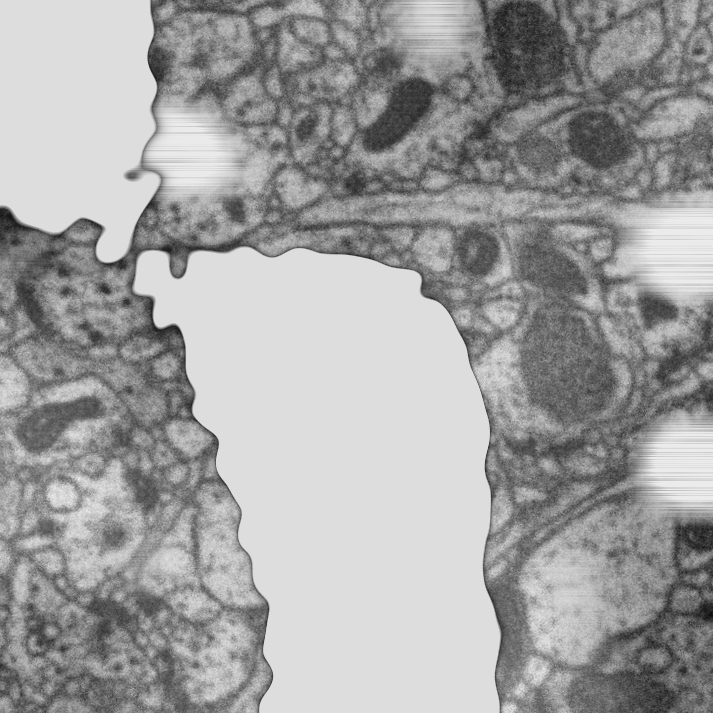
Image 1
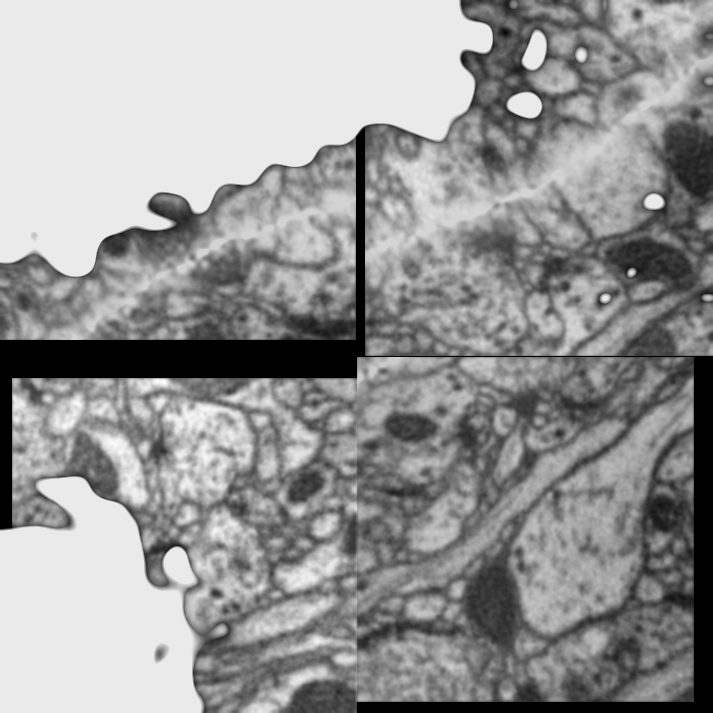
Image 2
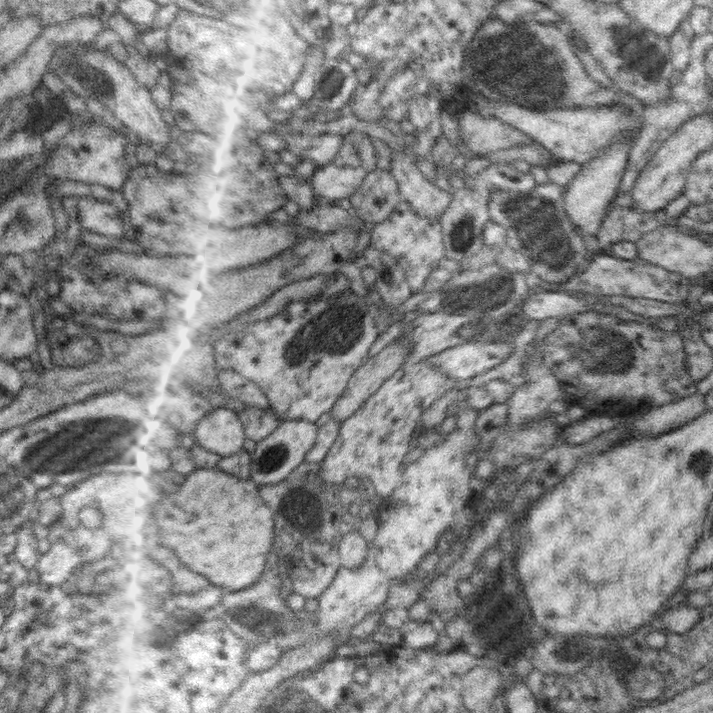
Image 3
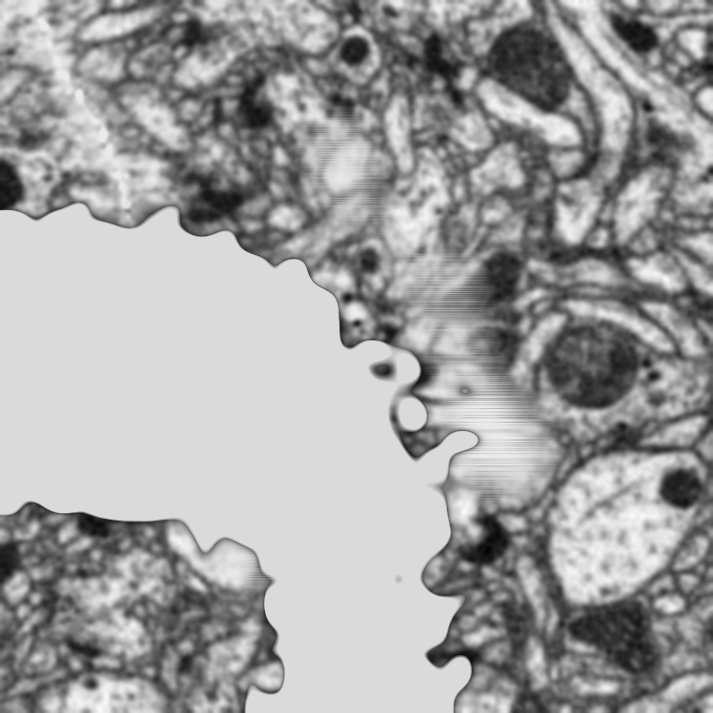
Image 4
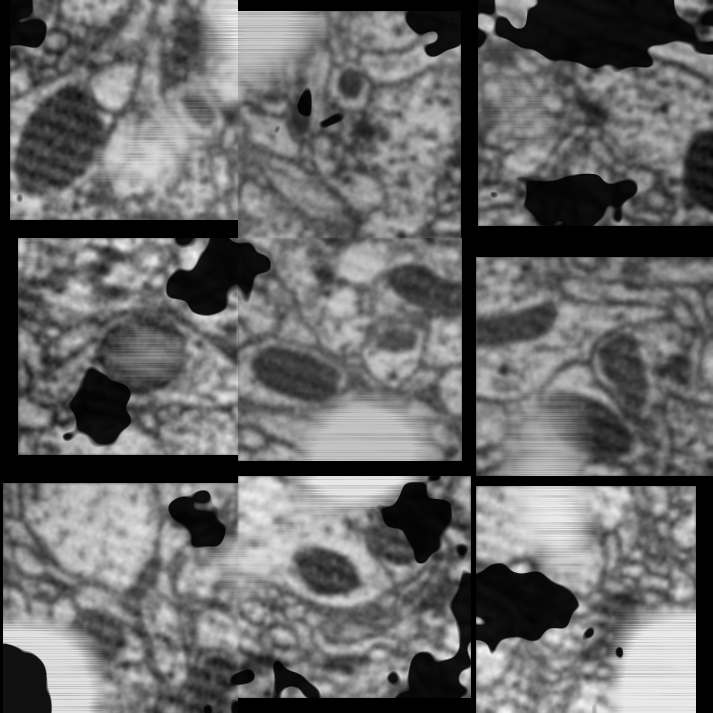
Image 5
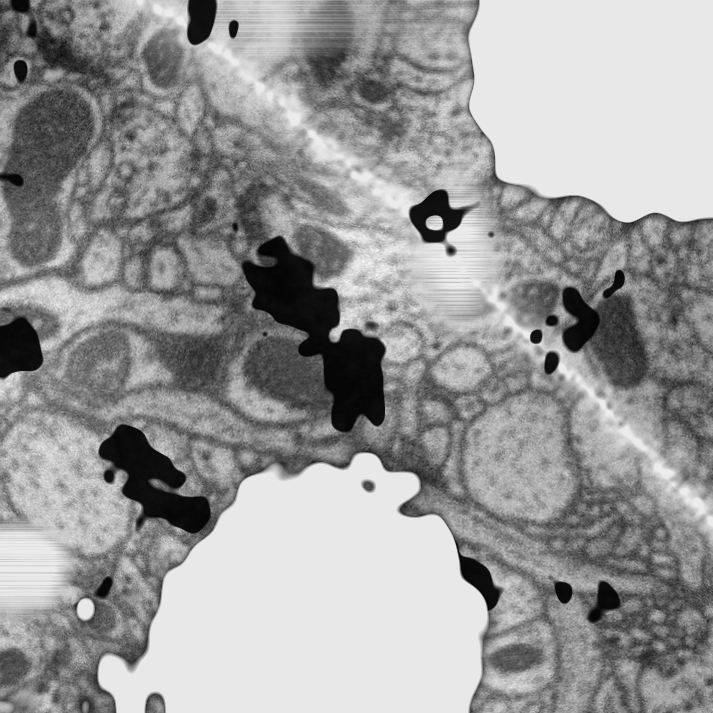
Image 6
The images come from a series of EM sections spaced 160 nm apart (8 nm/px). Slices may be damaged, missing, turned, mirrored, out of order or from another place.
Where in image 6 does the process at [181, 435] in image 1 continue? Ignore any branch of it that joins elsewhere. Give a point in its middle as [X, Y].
[462, 369]

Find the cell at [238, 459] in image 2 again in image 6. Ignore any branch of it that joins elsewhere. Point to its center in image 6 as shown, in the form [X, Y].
[402, 73]

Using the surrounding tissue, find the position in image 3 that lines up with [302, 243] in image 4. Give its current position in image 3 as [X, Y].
[310, 240]

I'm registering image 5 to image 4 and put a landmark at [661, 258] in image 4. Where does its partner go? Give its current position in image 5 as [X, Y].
[85, 251]

